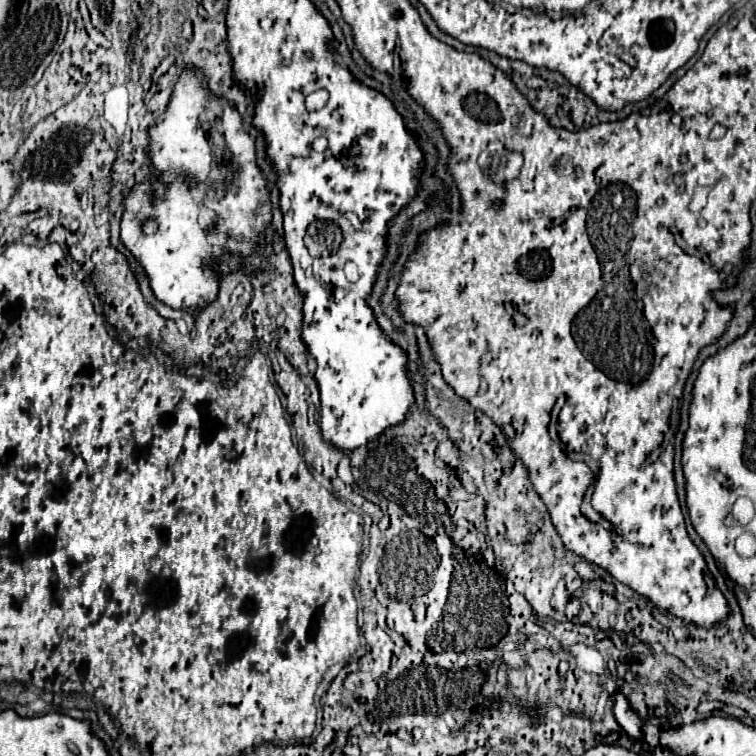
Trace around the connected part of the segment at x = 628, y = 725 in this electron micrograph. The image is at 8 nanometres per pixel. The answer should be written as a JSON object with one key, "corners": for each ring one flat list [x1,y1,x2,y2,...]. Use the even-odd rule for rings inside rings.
{"corners":[[616,694,616,698,614,698,614,716,616,716,618,724,626,730,626,734,630,738,640,738,640,734,642,734,642,730,640,730,640,718,630,708,628,700,622,694]]}

